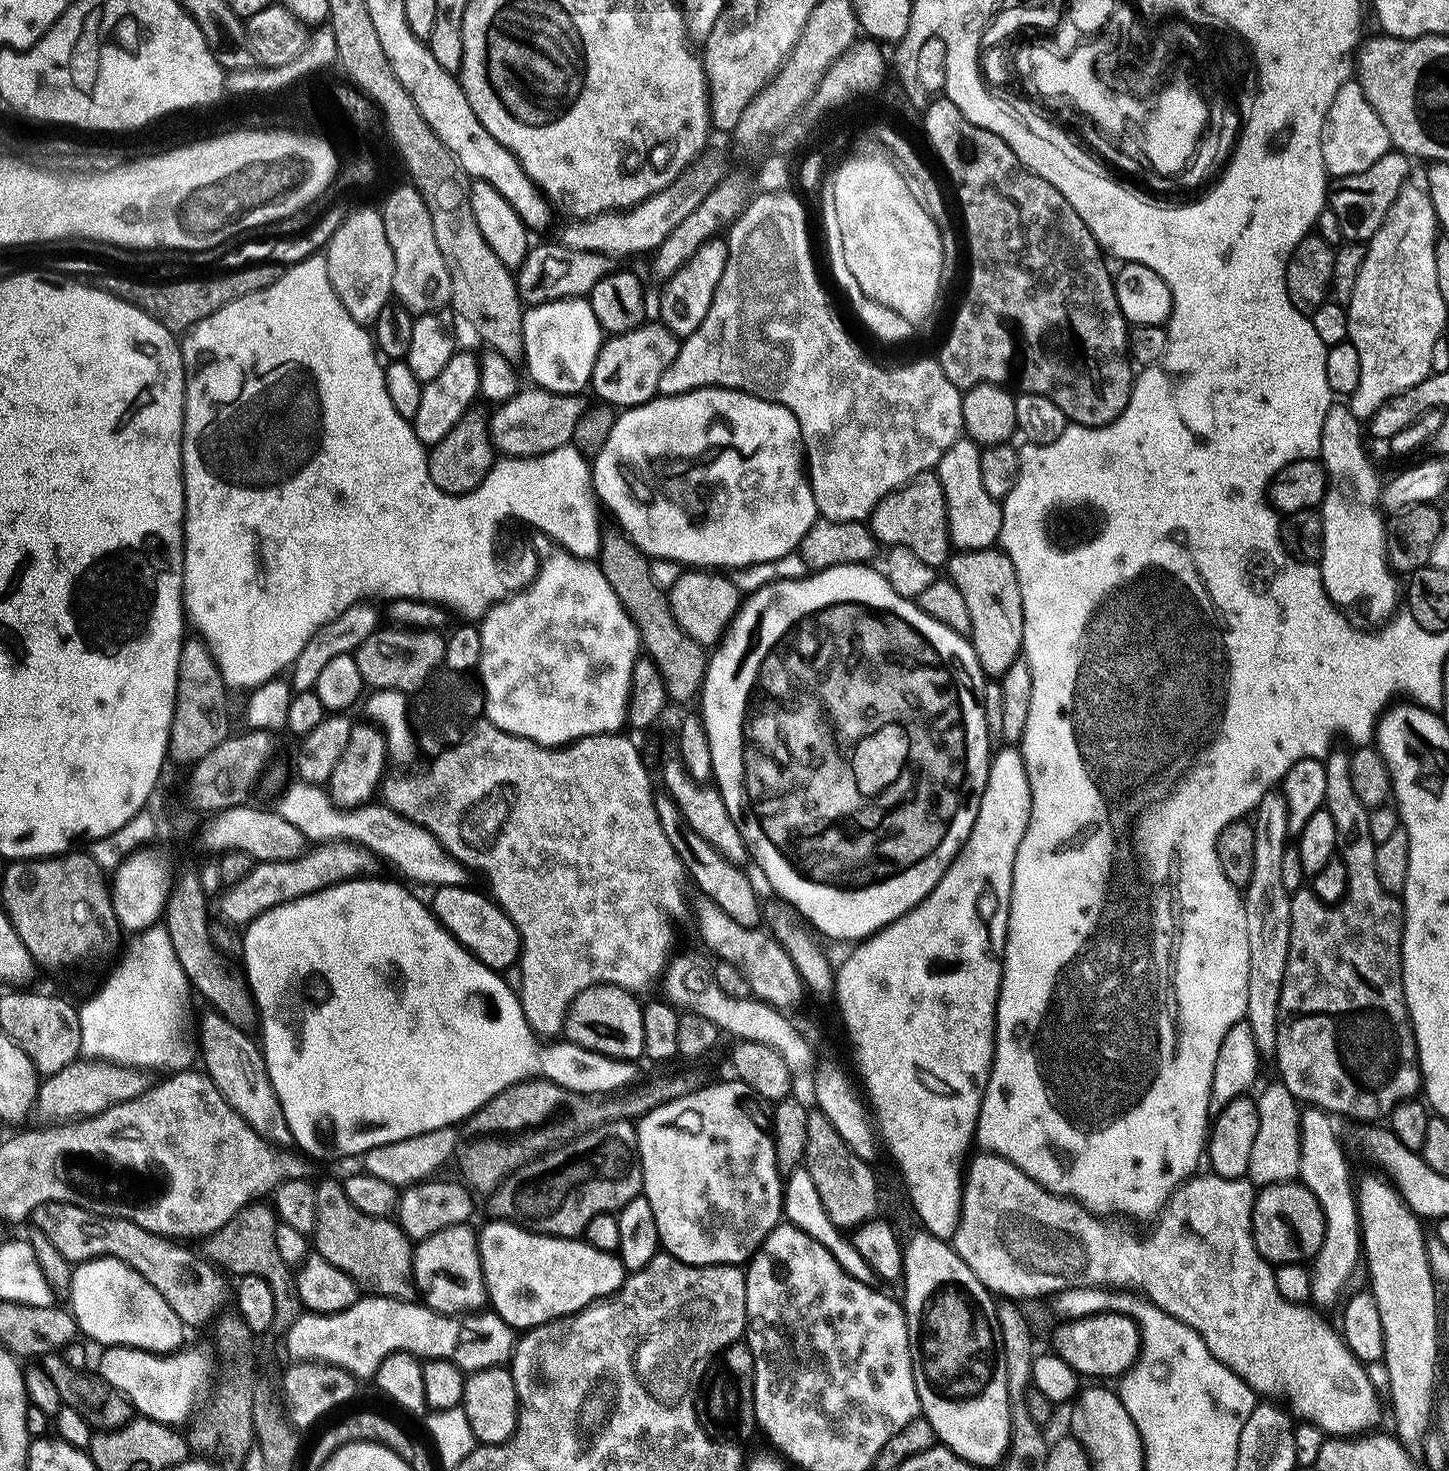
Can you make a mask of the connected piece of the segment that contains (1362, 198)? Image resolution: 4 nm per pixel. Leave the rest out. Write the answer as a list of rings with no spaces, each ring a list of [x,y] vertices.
[[[1390,150],[1370,170],[1362,170],[1362,174],[1341,176],[1331,181],[1328,189],[1327,207],[1334,212],[1341,226],[1345,241],[1367,245],[1382,230],[1394,202],[1409,187],[1408,175],[1414,167],[1413,161],[1400,152]]]

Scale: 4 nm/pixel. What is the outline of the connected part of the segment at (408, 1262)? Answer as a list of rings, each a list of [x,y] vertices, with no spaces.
[[[338,1179],[315,1185],[317,1218],[314,1231],[315,1255],[326,1258],[342,1274],[359,1286],[369,1297],[385,1296],[387,1300],[411,1301],[417,1295],[412,1278],[413,1241],[409,1240],[395,1219],[370,1218],[362,1214],[354,1202],[346,1198],[346,1190]]]

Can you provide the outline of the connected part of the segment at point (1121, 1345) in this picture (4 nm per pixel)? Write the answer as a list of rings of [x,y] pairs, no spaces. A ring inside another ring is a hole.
[[[1105,1312],[1103,1314],[1092,1314],[1087,1318],[1076,1318],[1073,1324],[1064,1324],[1060,1333],[1056,1336],[1055,1355],[1061,1356],[1068,1365],[1073,1368],[1076,1375],[1081,1378],[1093,1376],[1096,1382],[1112,1382],[1117,1378],[1128,1375],[1129,1370],[1136,1365],[1140,1356],[1140,1325],[1130,1316],[1119,1316],[1117,1312]]]

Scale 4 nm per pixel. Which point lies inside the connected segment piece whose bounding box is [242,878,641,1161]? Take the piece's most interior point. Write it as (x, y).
(378, 1026)

